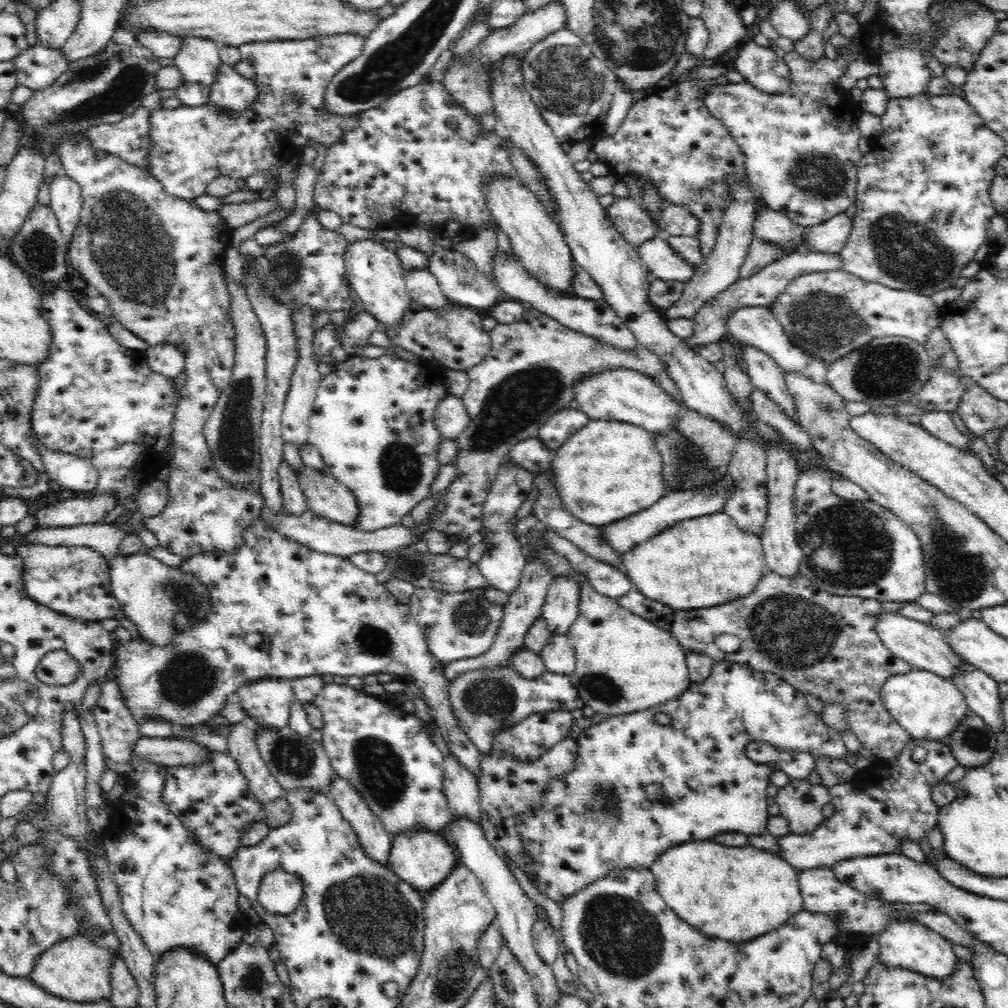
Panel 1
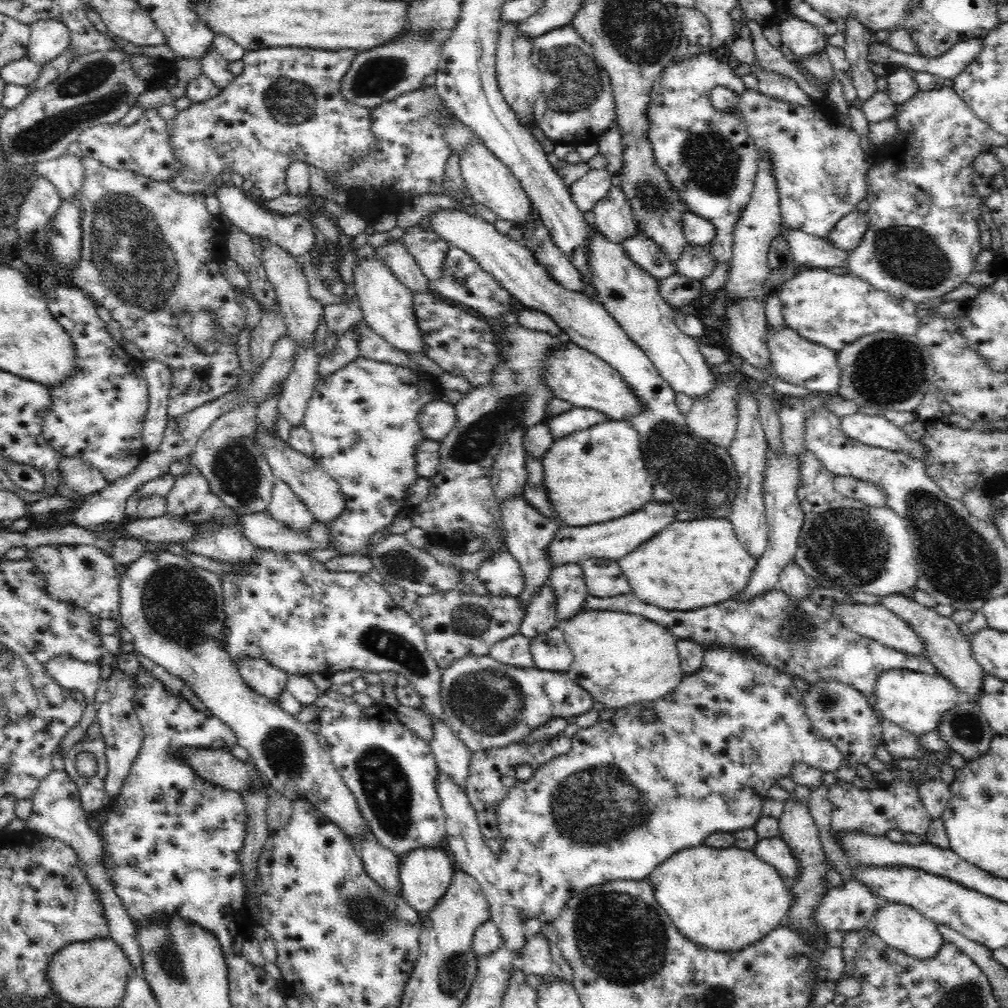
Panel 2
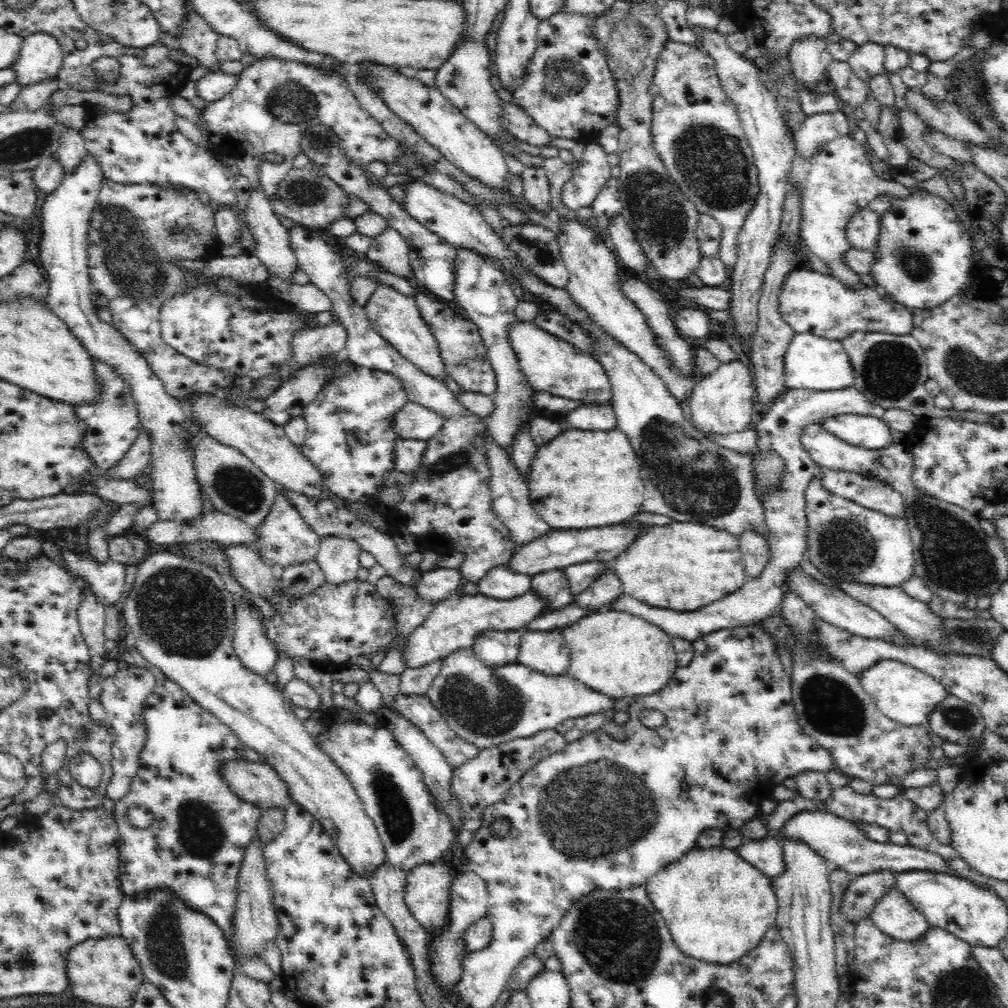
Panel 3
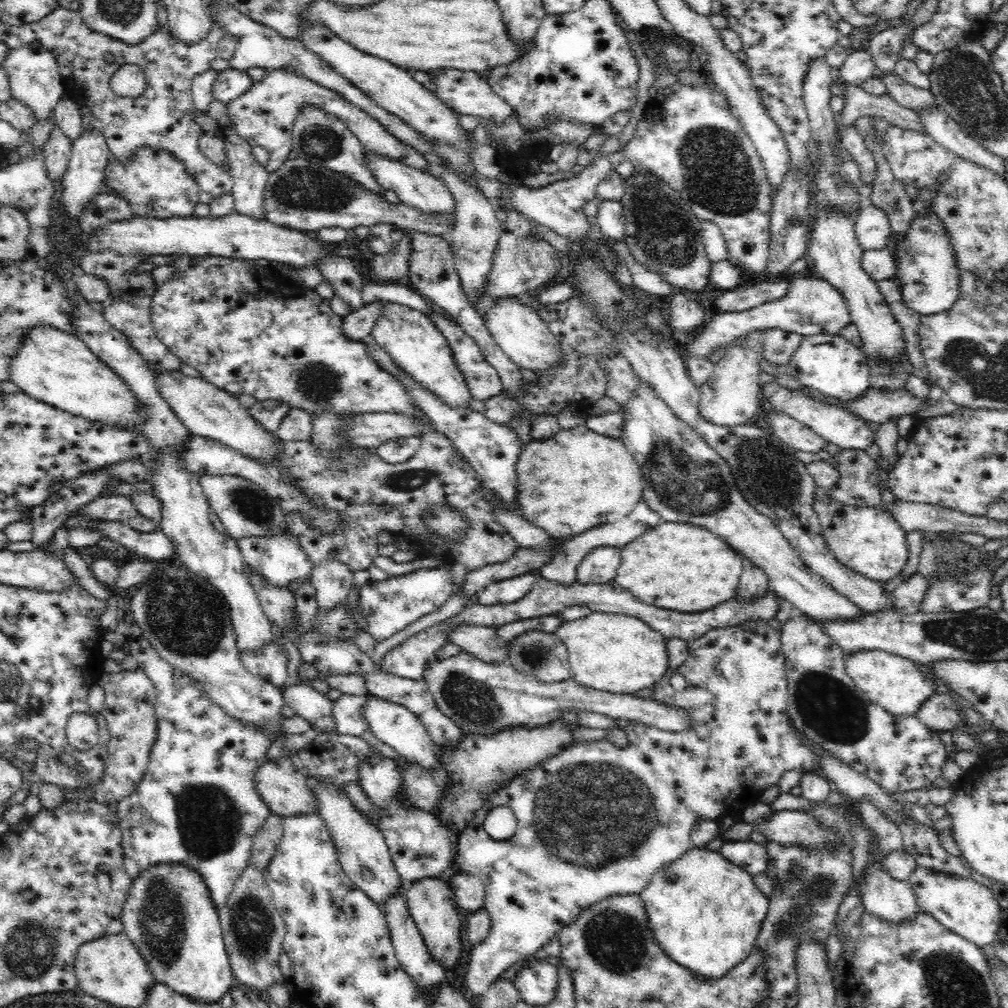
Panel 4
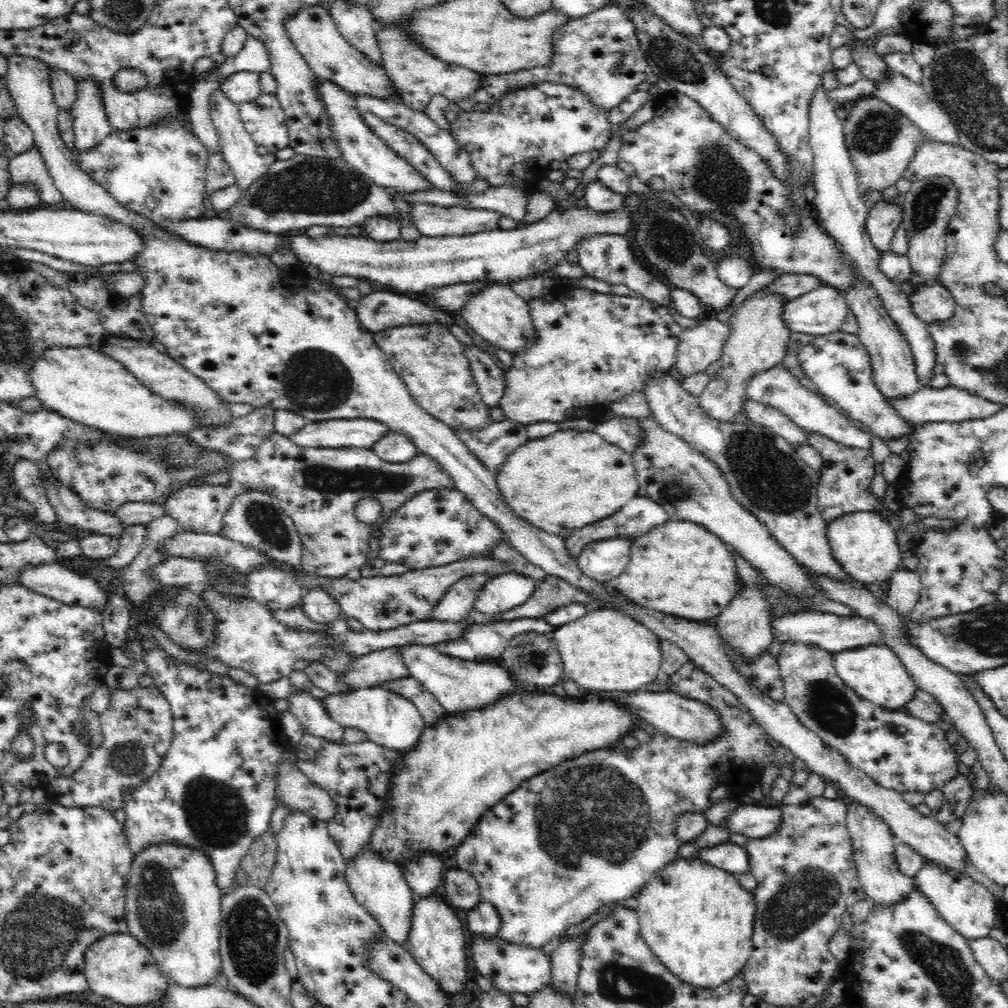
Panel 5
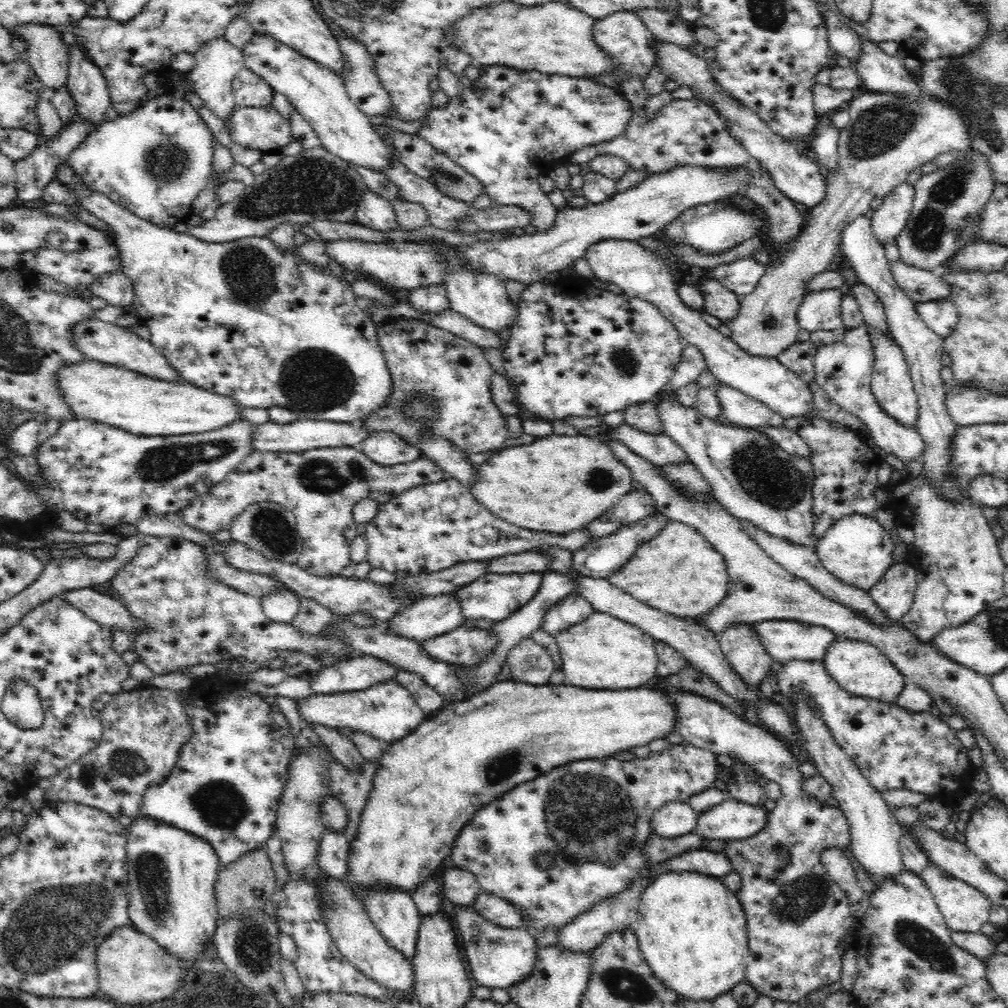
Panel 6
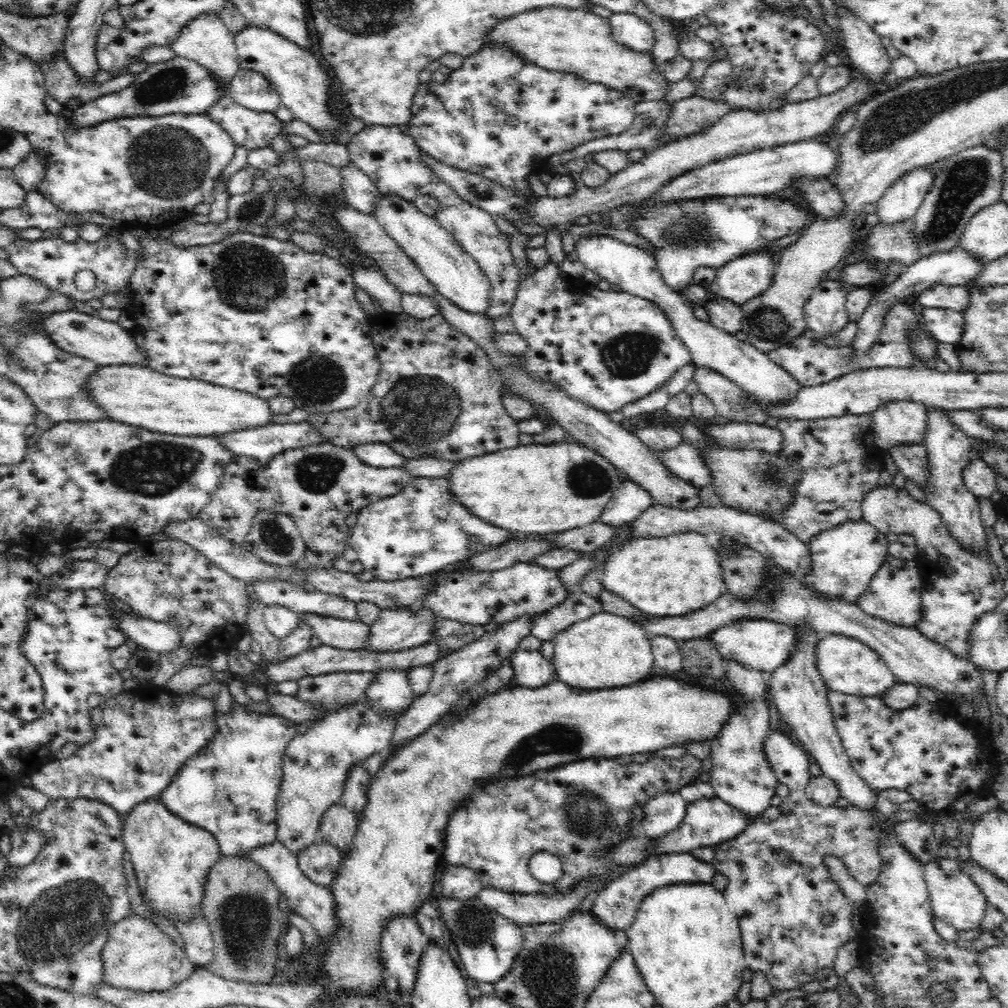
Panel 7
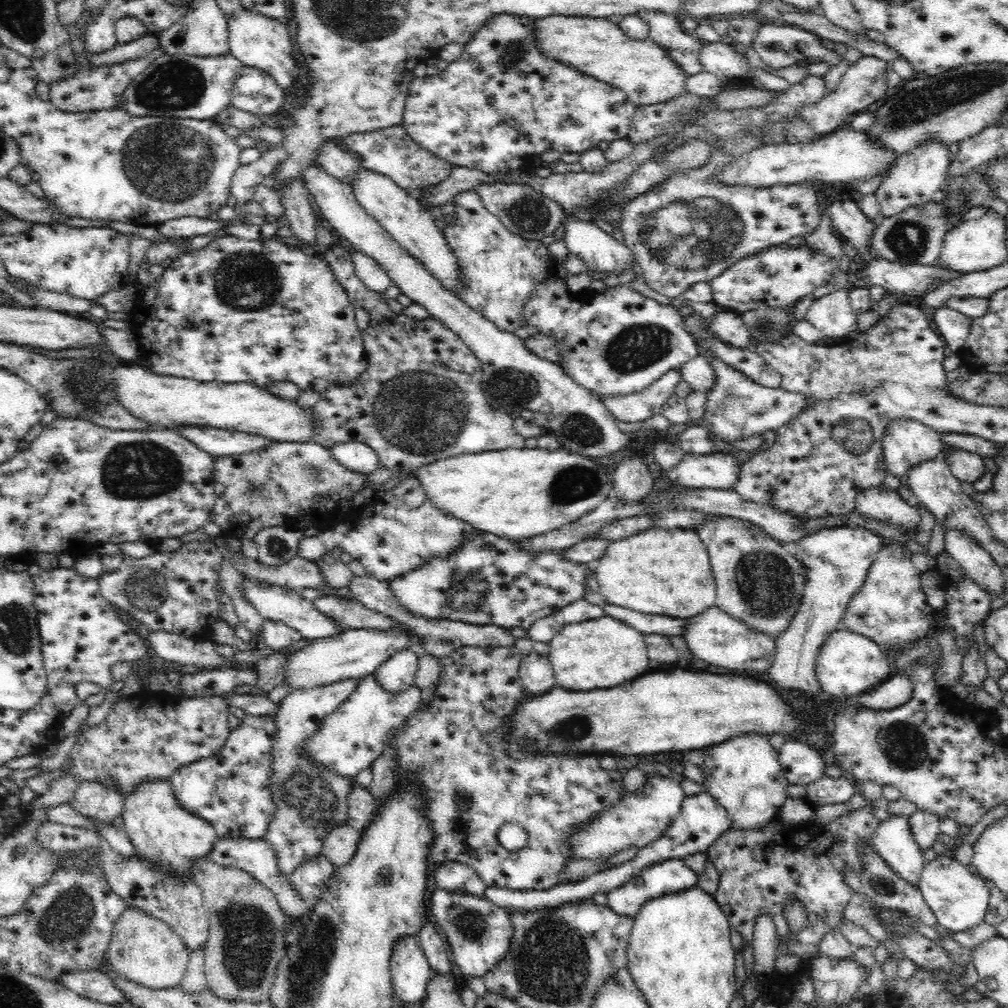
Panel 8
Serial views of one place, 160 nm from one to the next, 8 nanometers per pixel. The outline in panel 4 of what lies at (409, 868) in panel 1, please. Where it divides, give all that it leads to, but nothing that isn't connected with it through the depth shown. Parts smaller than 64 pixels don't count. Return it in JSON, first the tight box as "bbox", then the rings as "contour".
{"bbox":[404,879,462,971],"contour":[[[426,879],[410,885],[404,894],[408,912],[412,917],[430,957],[438,962],[442,969],[450,971],[459,964],[462,953],[462,939],[460,938],[460,916],[456,913],[455,901],[450,894],[449,883],[444,879]]]}

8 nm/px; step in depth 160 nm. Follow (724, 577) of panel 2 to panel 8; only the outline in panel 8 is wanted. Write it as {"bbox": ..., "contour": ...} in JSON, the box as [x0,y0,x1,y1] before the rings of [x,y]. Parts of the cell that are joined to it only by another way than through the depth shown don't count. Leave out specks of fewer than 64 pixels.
{"bbox":[593,527,714,618],"contour":[[[654,527],[611,542],[593,567],[606,604],[670,618],[694,617],[714,606],[714,578],[708,551],[692,529]]]}

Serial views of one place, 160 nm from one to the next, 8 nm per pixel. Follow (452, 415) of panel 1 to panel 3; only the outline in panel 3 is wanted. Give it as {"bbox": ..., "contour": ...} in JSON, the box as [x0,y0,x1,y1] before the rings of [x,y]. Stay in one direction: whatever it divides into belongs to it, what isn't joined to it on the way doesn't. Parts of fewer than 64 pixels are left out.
{"bbox":[392,401,442,441],"contour":[[[406,401],[392,414],[392,435],[398,439],[426,441],[440,430],[442,415]]]}

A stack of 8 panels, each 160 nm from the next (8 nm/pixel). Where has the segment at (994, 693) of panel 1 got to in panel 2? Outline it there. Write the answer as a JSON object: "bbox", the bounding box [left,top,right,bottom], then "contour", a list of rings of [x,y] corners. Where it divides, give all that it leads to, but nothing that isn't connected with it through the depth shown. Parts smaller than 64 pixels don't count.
{"bbox":[876,594,983,703],"contour":[[[887,594],[887,596],[879,597],[878,601],[876,604],[896,614],[918,635],[918,639],[924,645],[925,656],[936,666],[939,674],[957,688],[962,698],[974,703],[982,692],[983,668],[976,662],[969,636],[962,633],[958,627],[959,624],[951,618],[940,616],[936,610],[926,608],[903,594]]]}

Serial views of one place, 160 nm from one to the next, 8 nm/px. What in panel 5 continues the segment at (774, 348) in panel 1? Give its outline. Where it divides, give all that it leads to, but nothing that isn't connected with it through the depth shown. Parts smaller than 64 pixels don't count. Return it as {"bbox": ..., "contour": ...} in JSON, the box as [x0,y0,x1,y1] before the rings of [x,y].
{"bbox":[798,329,913,444],"contour":[[[841,329],[836,332],[828,333],[824,336],[815,336],[810,344],[804,345],[799,349],[798,360],[801,367],[809,378],[818,387],[817,393],[820,394],[829,404],[837,404],[838,409],[842,409],[850,418],[855,418],[865,424],[868,432],[872,436],[878,437],[887,444],[891,440],[906,437],[908,440],[913,434],[913,425],[904,420],[888,403],[886,398],[880,394],[871,377],[871,356],[867,348],[862,344],[859,336],[842,332]]]}

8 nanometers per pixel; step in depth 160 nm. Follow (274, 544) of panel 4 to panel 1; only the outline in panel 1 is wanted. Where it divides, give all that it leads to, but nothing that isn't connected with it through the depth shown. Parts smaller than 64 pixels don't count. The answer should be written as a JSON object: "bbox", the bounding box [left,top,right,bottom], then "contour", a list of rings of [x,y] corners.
{"bbox":[278,460,308,516],"contour":[[[283,460],[278,475],[283,510],[286,515],[302,516],[308,509],[296,472]]]}

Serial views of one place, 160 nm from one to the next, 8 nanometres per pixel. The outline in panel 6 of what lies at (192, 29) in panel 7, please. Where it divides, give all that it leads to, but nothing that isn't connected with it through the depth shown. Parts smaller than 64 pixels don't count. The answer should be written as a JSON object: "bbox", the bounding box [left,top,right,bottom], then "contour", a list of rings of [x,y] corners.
{"bbox":[189,36,245,123],"contour":[[[222,36],[202,42],[192,56],[194,56],[195,64],[189,72],[189,82],[193,84],[196,94],[204,100],[205,106],[210,108],[222,122],[228,123],[229,116],[232,114],[232,106],[235,104],[231,84],[238,72],[245,68],[241,50],[232,46]]]}

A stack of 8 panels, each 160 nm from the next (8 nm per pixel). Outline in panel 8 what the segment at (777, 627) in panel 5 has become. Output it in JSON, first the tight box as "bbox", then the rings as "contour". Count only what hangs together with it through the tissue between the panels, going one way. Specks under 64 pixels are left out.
{"bbox":[680,608,775,672],"contour":[[[708,608],[706,612],[690,617],[684,626],[684,634],[680,634],[692,658],[708,662],[712,666],[722,666],[730,670],[754,670],[764,672],[769,669],[774,660],[775,642],[770,635],[752,630],[744,623],[733,619],[726,612]]]}

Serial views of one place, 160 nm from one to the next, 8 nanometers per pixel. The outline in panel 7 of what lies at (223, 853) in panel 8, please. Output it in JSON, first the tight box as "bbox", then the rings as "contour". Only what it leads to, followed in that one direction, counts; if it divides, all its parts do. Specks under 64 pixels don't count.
{"bbox":[242,840,338,940],"contour":[[[276,840],[272,844],[250,848],[246,854],[242,854],[242,857],[250,859],[252,863],[256,863],[258,867],[262,867],[262,870],[268,873],[268,878],[276,885],[280,894],[284,896],[284,900],[287,901],[286,908],[290,914],[294,913],[304,917],[316,929],[322,940],[332,934],[332,930],[338,926],[338,919],[334,915],[332,891],[330,891],[330,887],[320,887],[302,875],[302,871],[298,869],[298,863],[296,863],[295,853]]]}

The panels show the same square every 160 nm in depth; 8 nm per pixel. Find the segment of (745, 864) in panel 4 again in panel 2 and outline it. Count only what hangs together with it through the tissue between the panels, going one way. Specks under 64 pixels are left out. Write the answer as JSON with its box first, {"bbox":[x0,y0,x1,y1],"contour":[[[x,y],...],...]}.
{"bbox":[752,836,800,886],"contour":[[[779,836],[757,840],[752,853],[764,863],[774,867],[787,886],[792,886],[792,880],[800,874],[800,865],[796,863],[792,851]]]}

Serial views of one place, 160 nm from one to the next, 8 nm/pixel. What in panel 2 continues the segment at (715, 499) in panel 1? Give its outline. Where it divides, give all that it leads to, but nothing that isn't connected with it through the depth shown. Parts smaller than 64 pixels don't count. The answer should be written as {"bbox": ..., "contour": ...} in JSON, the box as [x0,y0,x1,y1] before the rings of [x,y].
{"bbox":[544,502,680,567],"contour":[[[648,502],[640,512],[634,512],[630,516],[624,516],[618,520],[607,520],[603,523],[578,528],[560,527],[555,538],[544,549],[544,555],[548,557],[552,567],[576,564],[591,558],[619,561],[623,556],[640,547],[642,542],[646,542],[648,538],[652,538],[664,530],[670,522],[674,522],[674,518],[680,518],[680,516],[672,506]]]}

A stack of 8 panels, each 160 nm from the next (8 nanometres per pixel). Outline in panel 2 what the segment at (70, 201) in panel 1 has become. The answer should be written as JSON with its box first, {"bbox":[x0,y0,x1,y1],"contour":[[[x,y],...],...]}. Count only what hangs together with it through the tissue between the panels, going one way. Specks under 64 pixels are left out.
{"bbox":[33,150,84,200],"contour":[[[66,150],[52,160],[33,165],[34,174],[46,177],[57,188],[62,200],[69,200],[72,194],[81,190],[84,176],[83,156]]]}

